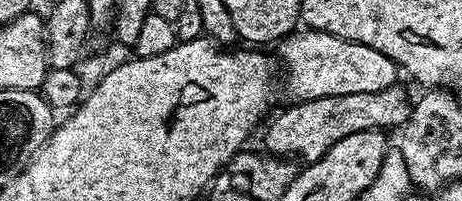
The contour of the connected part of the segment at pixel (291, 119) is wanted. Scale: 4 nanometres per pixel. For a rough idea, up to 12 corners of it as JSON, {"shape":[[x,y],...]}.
{"shape":[[400,86],[289,103],[271,155],[311,162],[350,134],[399,129]]}

